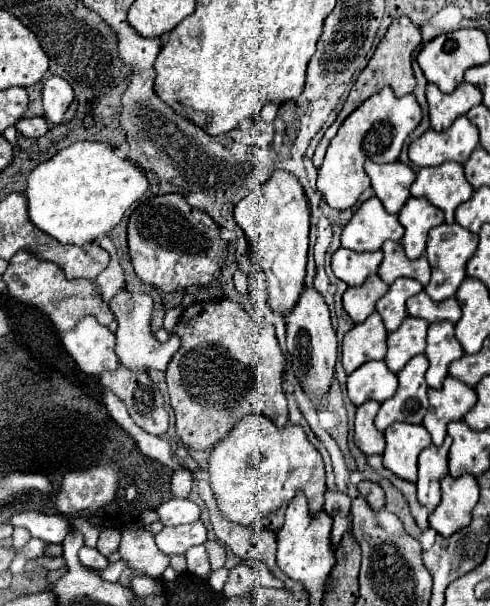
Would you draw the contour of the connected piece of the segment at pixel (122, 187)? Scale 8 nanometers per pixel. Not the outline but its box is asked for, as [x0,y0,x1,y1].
[27,142,149,244]

